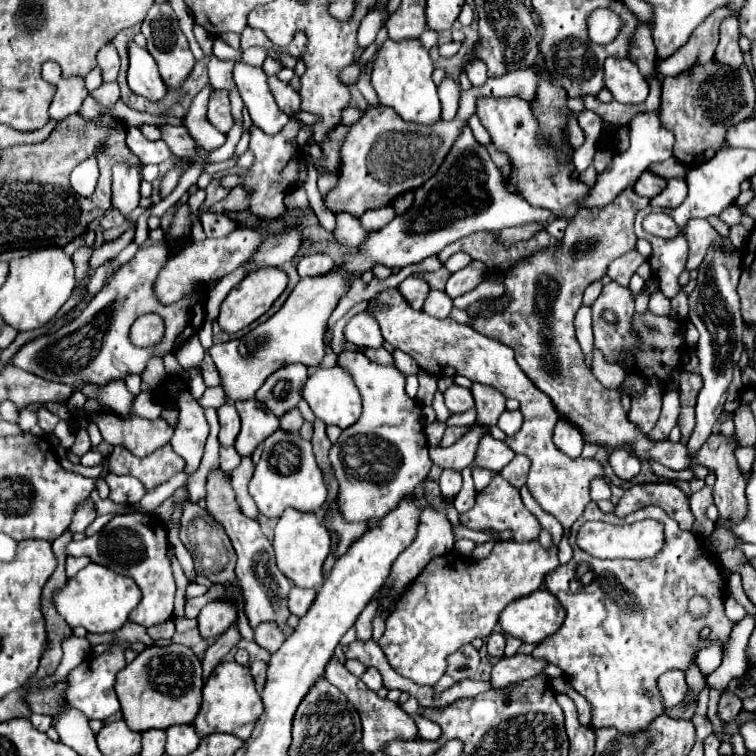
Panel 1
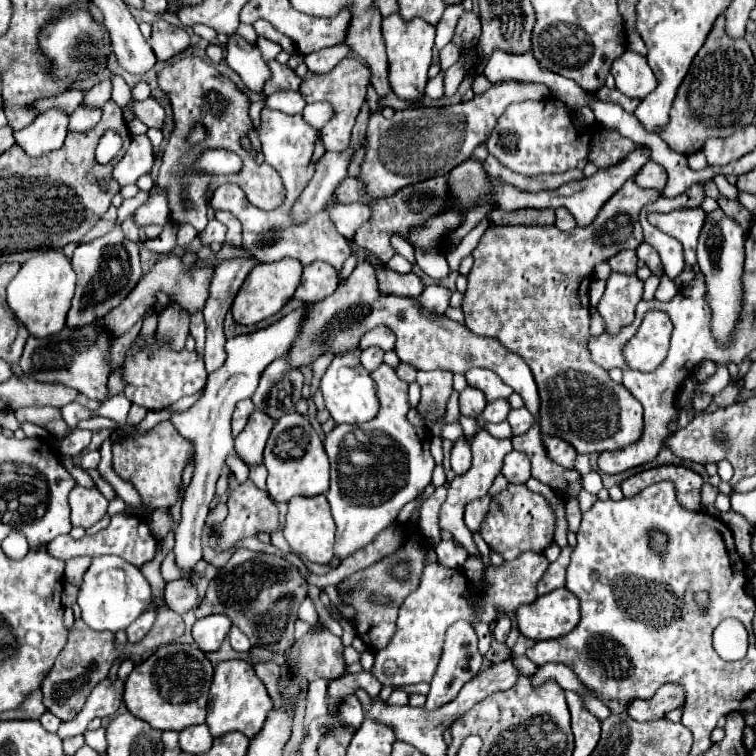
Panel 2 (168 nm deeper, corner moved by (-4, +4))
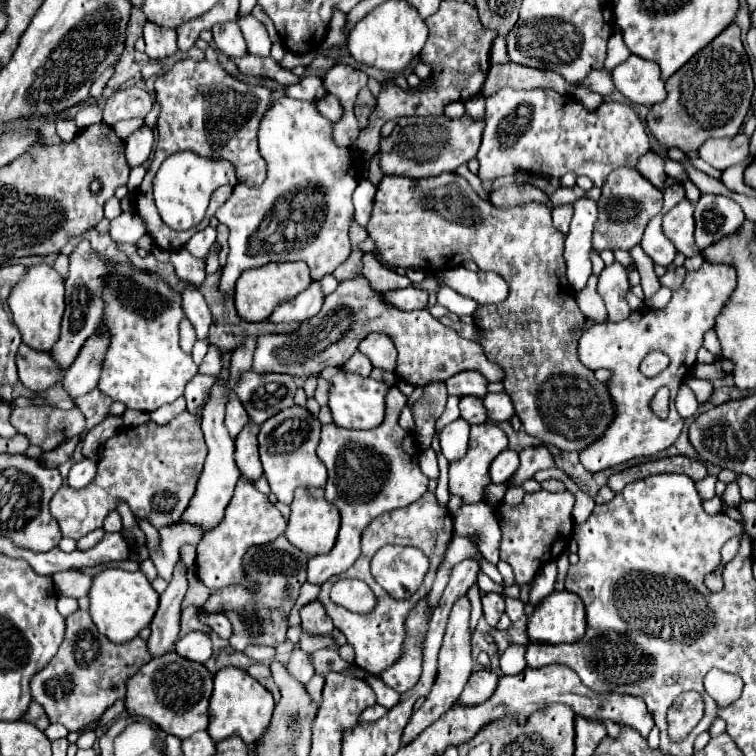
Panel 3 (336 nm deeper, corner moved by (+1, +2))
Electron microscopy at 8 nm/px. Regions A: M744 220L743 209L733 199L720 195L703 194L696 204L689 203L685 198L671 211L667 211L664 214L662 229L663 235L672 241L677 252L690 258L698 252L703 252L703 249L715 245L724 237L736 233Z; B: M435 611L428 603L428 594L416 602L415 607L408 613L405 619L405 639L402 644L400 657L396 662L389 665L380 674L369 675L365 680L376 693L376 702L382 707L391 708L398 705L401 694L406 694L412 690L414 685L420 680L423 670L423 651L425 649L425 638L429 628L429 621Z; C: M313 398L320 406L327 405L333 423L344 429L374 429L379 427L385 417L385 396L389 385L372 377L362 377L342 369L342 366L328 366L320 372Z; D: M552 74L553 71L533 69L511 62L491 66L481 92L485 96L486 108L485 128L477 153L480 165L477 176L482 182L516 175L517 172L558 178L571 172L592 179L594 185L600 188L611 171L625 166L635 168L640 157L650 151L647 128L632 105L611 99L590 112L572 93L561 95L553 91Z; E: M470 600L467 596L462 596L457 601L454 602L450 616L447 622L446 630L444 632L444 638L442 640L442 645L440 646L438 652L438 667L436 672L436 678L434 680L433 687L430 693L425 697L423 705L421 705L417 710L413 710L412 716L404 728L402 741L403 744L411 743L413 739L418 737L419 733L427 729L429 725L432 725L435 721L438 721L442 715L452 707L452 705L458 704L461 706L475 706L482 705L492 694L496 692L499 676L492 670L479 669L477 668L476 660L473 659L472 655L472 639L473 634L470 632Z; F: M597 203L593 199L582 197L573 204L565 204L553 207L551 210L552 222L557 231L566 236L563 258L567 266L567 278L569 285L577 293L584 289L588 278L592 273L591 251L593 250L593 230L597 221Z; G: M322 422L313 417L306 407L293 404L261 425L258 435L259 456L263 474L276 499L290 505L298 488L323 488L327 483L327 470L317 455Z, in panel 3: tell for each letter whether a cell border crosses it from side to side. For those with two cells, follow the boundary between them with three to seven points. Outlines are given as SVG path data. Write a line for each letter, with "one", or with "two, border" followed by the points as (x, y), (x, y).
A: two, border (695, 204), (692, 216), (694, 219), (693, 236), (696, 248), (699, 251)
B: two, border (375, 675), (388, 685), (400, 694)
C: two, border (319, 377), (321, 376), (329, 385), (327, 404)
D: two, border (551, 90), (542, 88), (518, 90), (503, 87), (492, 95), (485, 97)
E: two, border (476, 667), (458, 695), (457, 703)
F: two, border (573, 204), (572, 218), (569, 222), (566, 236)
G: one

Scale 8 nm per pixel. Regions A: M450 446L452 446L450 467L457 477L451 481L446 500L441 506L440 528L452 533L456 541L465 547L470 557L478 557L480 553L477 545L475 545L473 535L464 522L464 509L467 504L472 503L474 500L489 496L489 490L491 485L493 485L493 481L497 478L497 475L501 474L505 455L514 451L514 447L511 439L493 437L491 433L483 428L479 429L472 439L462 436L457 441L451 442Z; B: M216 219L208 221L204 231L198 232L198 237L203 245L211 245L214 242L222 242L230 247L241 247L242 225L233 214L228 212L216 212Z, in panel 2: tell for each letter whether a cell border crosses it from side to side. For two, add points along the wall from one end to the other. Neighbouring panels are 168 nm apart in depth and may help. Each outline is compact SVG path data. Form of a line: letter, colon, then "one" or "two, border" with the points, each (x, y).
A: two, border (471, 439), (469, 441), (471, 464), (465, 472), (457, 477)
B: two, border (215, 219), (225, 227), (226, 232), (223, 242)

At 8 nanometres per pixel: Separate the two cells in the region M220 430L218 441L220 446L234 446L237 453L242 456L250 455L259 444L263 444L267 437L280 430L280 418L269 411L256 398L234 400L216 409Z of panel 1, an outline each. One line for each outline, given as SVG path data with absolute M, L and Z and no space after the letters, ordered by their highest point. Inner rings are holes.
M256 398L234 400L232 404L239 414L241 429L234 447L242 456L250 455L267 437L280 430L280 418L269 411Z
M232 401L220 405L216 410L220 423L219 444L220 446L234 446L241 429L239 414L237 414Z

